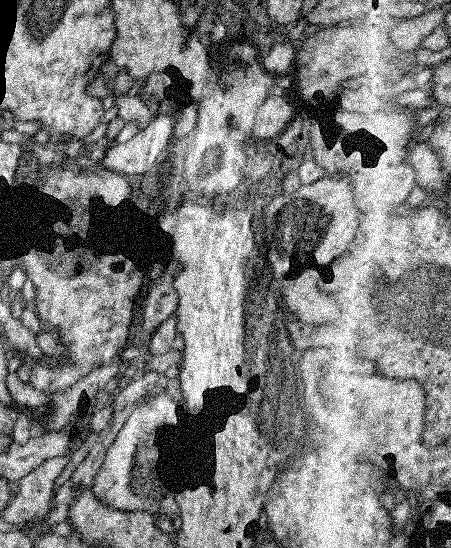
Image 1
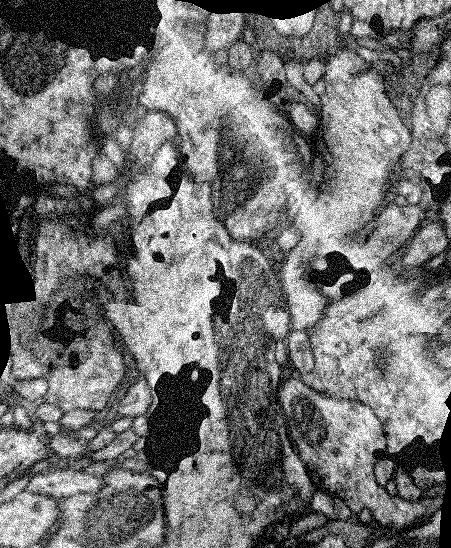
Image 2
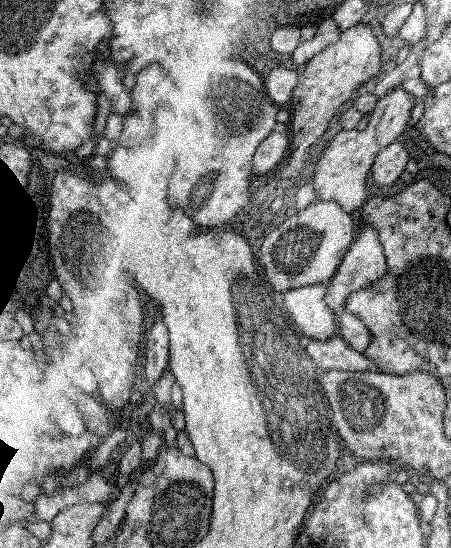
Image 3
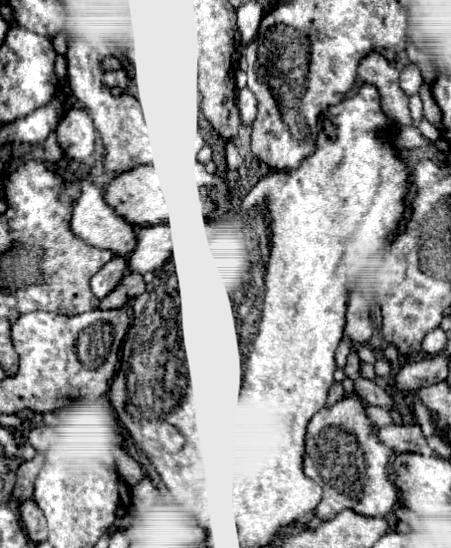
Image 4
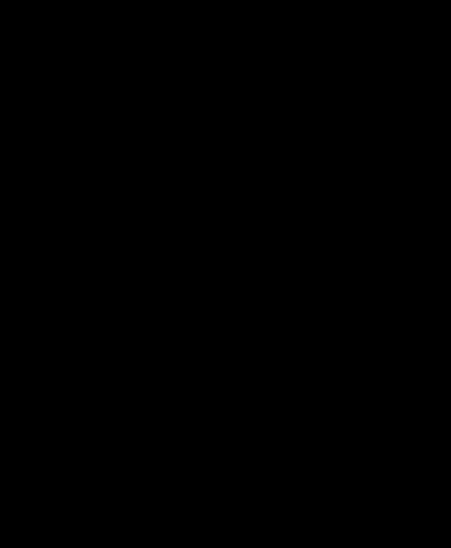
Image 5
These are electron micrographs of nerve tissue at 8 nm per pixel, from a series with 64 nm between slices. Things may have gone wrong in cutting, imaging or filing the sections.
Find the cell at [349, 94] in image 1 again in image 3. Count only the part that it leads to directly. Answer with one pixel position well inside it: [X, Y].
[348, 120]

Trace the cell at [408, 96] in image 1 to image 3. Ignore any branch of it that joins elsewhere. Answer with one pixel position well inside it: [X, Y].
[414, 87]

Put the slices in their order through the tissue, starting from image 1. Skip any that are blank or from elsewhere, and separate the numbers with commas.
1, 3, 4, 2

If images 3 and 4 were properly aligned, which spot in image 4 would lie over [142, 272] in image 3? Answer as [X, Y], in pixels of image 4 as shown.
[373, 223]

